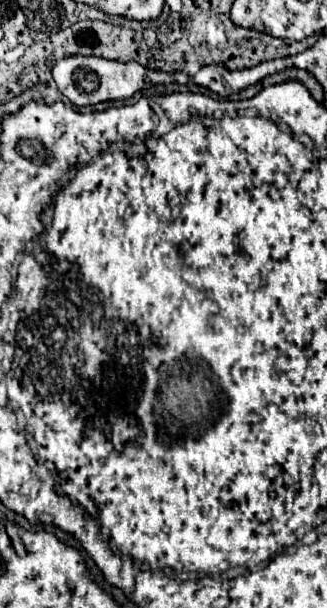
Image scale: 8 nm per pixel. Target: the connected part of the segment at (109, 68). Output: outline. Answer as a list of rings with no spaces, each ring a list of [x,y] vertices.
[[[95,55],[63,57],[53,65],[51,73],[53,73],[53,81],[57,83],[57,89],[77,107],[111,101],[111,99],[129,99],[129,97],[133,97],[133,93],[137,93],[141,89],[149,89],[151,85],[157,85],[157,83],[187,83],[187,79],[167,79],[163,71],[147,69],[147,67],[139,65],[137,61],[117,63],[117,61],[99,59]]]

